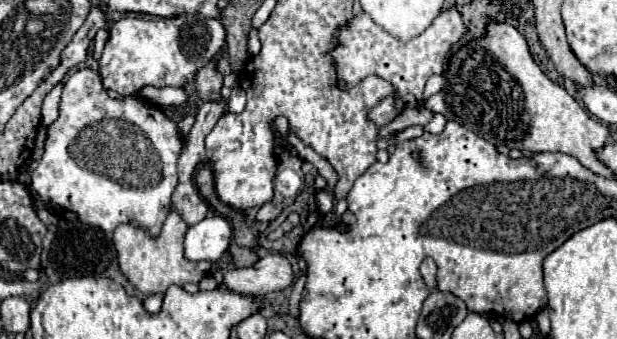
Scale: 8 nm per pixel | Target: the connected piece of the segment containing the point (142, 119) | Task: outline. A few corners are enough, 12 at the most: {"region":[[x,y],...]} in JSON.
{"region":[[63,86],[31,188],[157,236],[183,150],[145,98]]}

